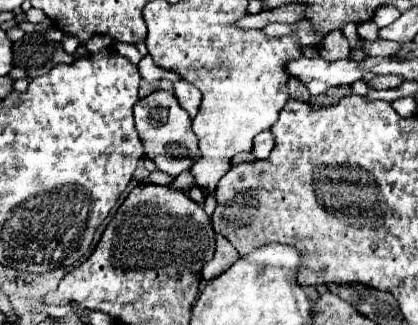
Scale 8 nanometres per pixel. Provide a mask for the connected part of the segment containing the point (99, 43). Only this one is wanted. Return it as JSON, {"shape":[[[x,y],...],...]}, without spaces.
{"shape":[[[94,37],[94,39],[90,39],[90,43],[86,43],[86,49],[90,51],[90,53],[98,53],[98,51],[102,51],[102,49],[106,49],[106,47],[112,47],[112,39],[110,37]]]}

